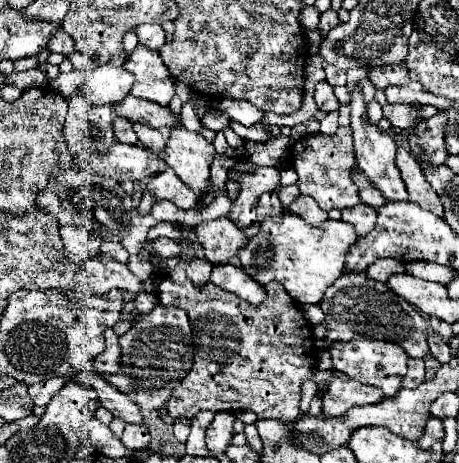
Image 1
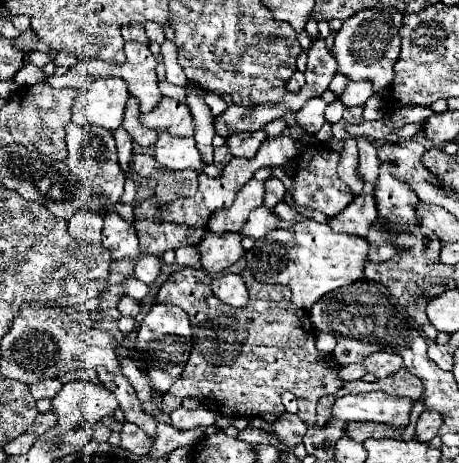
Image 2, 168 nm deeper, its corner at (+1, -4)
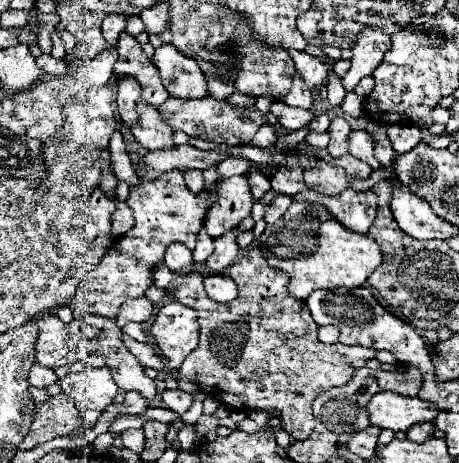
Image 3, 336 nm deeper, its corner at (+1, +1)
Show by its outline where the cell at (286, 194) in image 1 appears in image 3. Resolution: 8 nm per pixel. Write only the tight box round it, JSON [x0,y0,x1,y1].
[249,172,271,200]

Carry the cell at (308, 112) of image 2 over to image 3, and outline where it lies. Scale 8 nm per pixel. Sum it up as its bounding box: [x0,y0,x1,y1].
[271,102,315,130]

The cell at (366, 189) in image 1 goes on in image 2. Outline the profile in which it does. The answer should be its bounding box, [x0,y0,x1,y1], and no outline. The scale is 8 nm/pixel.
[337,135,363,197]

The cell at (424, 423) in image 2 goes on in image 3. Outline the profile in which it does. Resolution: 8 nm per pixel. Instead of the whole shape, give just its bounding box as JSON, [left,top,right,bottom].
[407,424,435,442]

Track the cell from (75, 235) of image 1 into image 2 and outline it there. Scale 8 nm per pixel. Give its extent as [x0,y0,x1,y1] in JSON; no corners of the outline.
[69,209,103,243]

